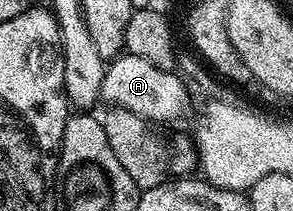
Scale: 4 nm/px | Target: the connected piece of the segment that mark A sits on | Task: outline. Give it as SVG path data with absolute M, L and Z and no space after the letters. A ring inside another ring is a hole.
M122 53L105 68L105 76L101 82L101 99L107 101L106 104L130 110L131 113L160 125L159 123L165 123L184 113L184 86L186 84L180 74L159 69L151 65L151 61L143 61L143 57Z

